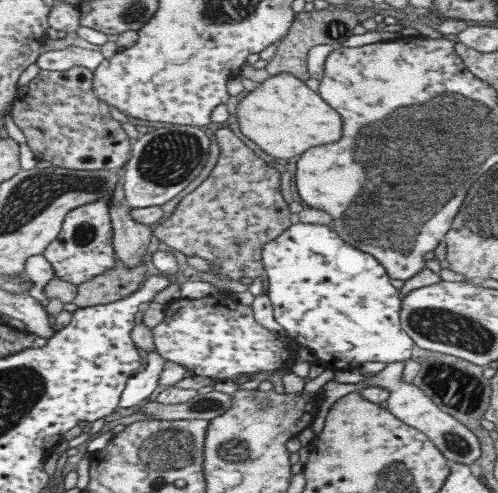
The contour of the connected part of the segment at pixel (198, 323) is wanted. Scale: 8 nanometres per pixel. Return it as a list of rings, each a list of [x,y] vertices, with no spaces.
[[[218,293],[215,295],[211,295],[208,297],[203,297],[200,299],[182,299],[178,298],[172,301],[169,301],[165,306],[165,318],[163,322],[160,322],[155,327],[151,328],[153,333],[153,342],[156,348],[156,351],[164,357],[166,360],[171,360],[172,362],[176,362],[182,365],[186,370],[190,371],[194,375],[198,376],[207,376],[208,378],[214,379],[216,381],[222,380],[237,380],[241,375],[248,374],[257,374],[264,371],[278,371],[281,367],[290,366],[294,361],[297,360],[296,351],[290,348],[290,344],[292,344],[292,338],[284,338],[284,334],[272,334],[264,328],[264,326],[260,325],[254,319],[254,312],[252,311],[251,305],[245,305],[234,299],[231,299],[229,296],[226,296],[222,293]]]

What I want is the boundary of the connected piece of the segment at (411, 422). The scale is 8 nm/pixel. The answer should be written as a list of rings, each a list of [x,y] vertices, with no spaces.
[[[403,361],[387,364],[382,371],[371,377],[365,377],[361,382],[356,384],[339,383],[336,380],[326,382],[322,387],[324,389],[324,400],[311,424],[315,435],[321,434],[327,414],[331,406],[338,399],[355,391],[360,392],[368,387],[380,386],[380,388],[386,388],[386,390],[390,392],[390,396],[386,399],[388,410],[392,412],[396,418],[402,420],[404,424],[408,424],[408,426],[412,426],[412,428],[416,428],[417,431],[425,434],[434,443],[434,446],[442,451],[444,457],[446,457],[451,464],[469,464],[476,462],[476,459],[480,458],[482,454],[478,437],[458,419],[455,419],[447,412],[442,412],[442,410],[434,404],[434,401],[432,401],[429,396],[426,396],[424,391],[416,387],[414,383],[405,382],[402,379],[402,370],[404,369],[405,363],[406,362]]]

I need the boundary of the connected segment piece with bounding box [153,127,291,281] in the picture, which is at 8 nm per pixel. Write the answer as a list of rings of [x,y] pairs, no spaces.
[[[222,127],[216,130],[215,142],[220,147],[220,155],[212,172],[176,207],[171,216],[162,223],[157,223],[153,230],[155,239],[188,256],[204,258],[214,266],[214,273],[228,276],[232,280],[240,278],[254,279],[260,276],[263,266],[262,249],[269,240],[280,236],[290,227],[290,207],[284,201],[280,191],[280,172],[267,164],[268,158],[260,158],[240,138],[230,130]]]

